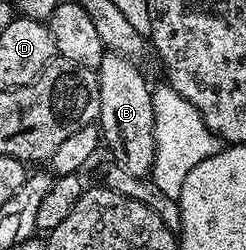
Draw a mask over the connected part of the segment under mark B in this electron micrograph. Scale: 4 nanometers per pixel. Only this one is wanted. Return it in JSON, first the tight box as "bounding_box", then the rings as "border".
{"bounding_box":[97,52,155,179],"border":[[[118,52],[104,53],[99,61],[99,91],[101,108],[97,126],[102,141],[115,154],[120,154],[121,162],[135,177],[146,179],[151,173],[152,158],[155,155],[153,136],[153,102],[151,86],[143,79],[143,74],[131,63],[128,55]]]}

